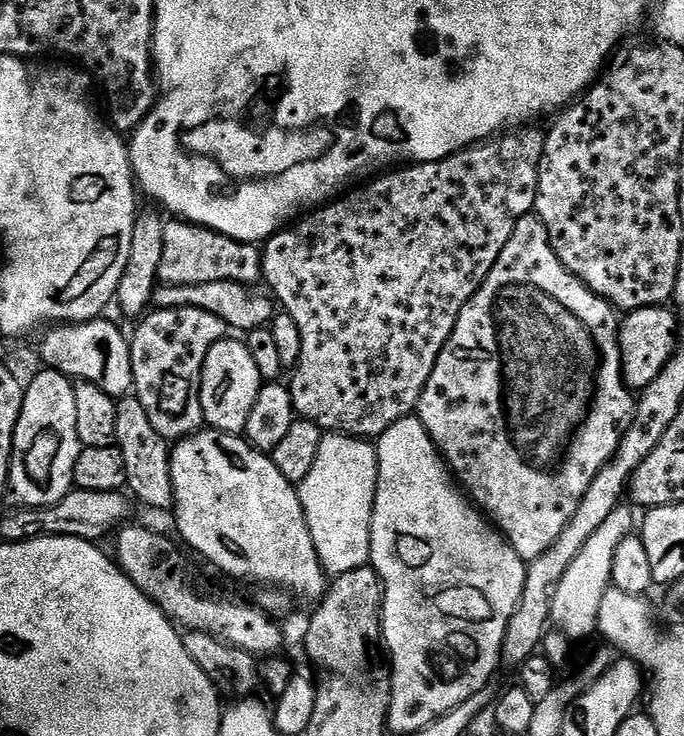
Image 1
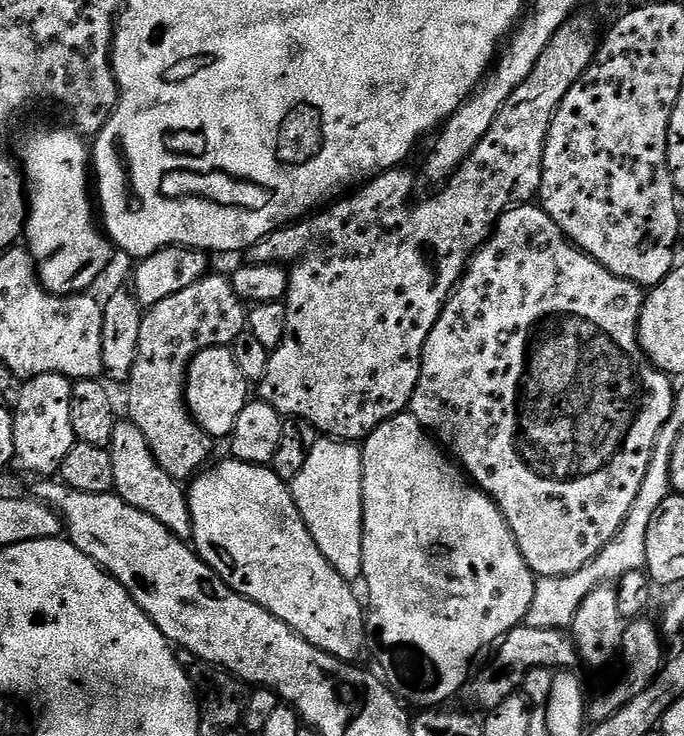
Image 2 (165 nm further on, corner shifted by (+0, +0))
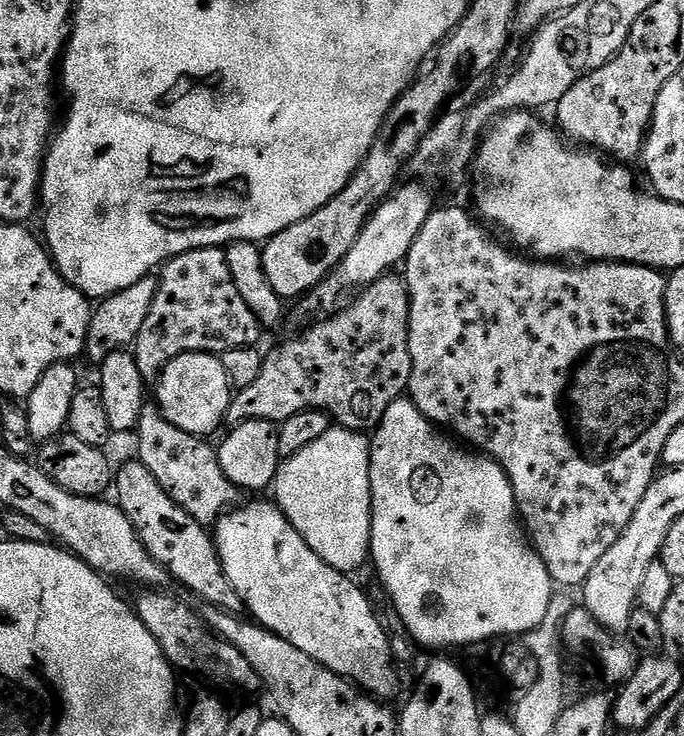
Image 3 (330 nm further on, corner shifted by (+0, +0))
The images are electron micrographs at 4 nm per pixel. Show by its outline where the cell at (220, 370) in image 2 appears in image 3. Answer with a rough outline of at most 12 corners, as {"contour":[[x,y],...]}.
{"contour":[[187,352],[155,381],[178,430],[211,437],[234,389],[219,355]]}

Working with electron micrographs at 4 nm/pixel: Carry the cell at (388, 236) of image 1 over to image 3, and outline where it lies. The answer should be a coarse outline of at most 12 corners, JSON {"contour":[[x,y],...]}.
{"contour":[[373,280],[290,337],[227,423],[317,408],[375,429],[408,391],[408,288]]}

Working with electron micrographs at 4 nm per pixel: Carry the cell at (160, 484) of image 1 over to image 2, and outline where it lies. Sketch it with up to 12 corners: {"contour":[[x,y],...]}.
{"contour":[[131,420],[114,426],[115,495],[191,541],[185,485]]}

